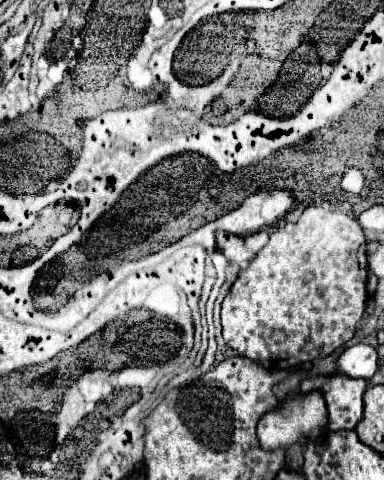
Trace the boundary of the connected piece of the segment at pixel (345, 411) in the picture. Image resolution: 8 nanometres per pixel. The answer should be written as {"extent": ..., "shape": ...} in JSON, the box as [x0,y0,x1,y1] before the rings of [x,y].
{"extent":[300,373,367,429],"shape":[[[343,373],[325,376],[306,376],[300,384],[304,394],[319,391],[327,403],[327,429],[355,429],[363,417],[363,393],[367,381],[351,379]]]}

